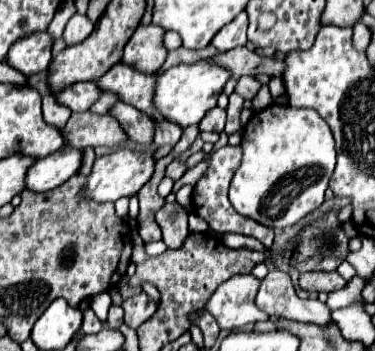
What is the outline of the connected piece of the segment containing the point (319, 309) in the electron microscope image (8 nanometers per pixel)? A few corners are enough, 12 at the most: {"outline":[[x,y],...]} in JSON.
{"outline":[[270,270],[256,306],[272,320],[318,326],[332,320],[320,300],[298,298],[290,276]]}

